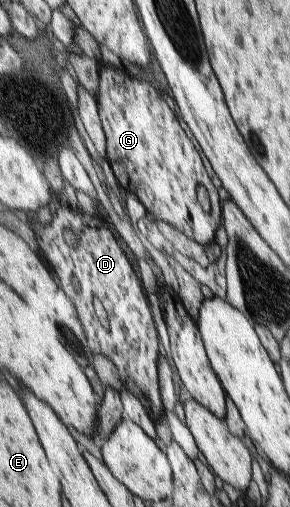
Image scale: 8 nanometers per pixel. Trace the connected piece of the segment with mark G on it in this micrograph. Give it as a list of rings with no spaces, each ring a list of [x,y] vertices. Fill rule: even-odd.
[[[101,64],[98,66],[99,82],[98,91],[94,98],[97,103],[97,112],[105,135],[105,159],[110,163],[120,187],[128,193],[133,193],[136,199],[143,205],[154,218],[154,221],[164,221],[182,232],[185,239],[192,239],[200,245],[209,245],[214,239],[214,231],[220,225],[220,201],[216,195],[216,189],[210,181],[210,177],[204,171],[204,165],[200,161],[198,151],[190,143],[190,139],[180,131],[180,125],[174,117],[174,113],[168,109],[168,105],[162,101],[162,97],[156,93],[156,89],[148,83],[136,81],[117,70],[114,66]],[[202,185],[208,191],[212,211],[206,215],[202,207],[196,201],[196,187]]]

